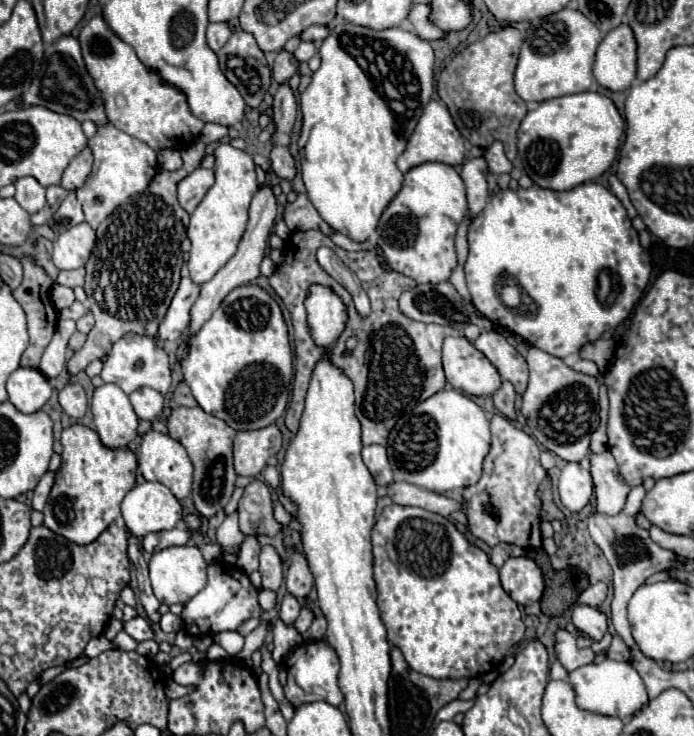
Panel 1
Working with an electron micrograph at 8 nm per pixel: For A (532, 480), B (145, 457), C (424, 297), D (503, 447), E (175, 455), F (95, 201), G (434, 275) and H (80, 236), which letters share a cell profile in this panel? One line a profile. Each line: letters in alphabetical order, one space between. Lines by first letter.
A D
B E
C
F
G
H

